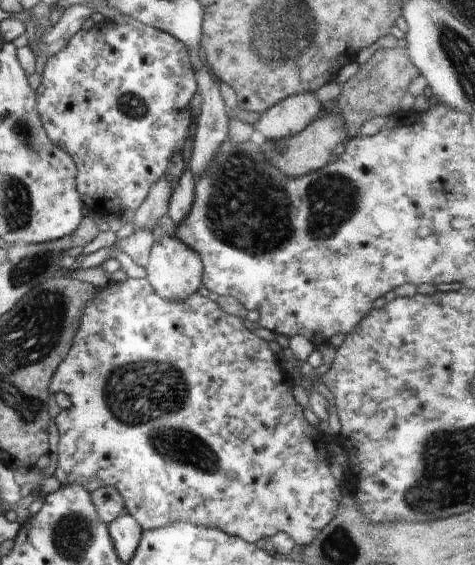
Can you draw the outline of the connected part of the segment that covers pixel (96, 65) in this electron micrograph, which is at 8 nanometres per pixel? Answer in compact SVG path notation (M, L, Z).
M130 18L126 24L116 24L112 20L106 20L91 30L80 29L61 52L48 58L45 70L41 74L41 84L35 90L37 93L36 109L49 140L52 140L53 144L59 148L63 148L67 154L73 152L73 156L77 156L77 164L81 164L81 176L76 176L76 178L81 180L81 192L85 192L85 206L89 208L91 214L103 216L107 213L119 217L121 211L137 210L147 197L149 188L155 182L167 177L174 154L182 152L186 140L194 129L194 116L191 114L190 104L193 96L198 93L195 73L187 51L183 42L176 40L171 34Z

